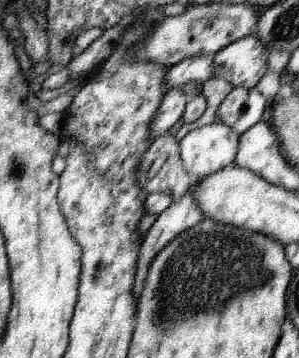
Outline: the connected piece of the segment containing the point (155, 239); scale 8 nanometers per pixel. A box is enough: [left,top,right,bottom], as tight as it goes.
[132,189,203,302]

